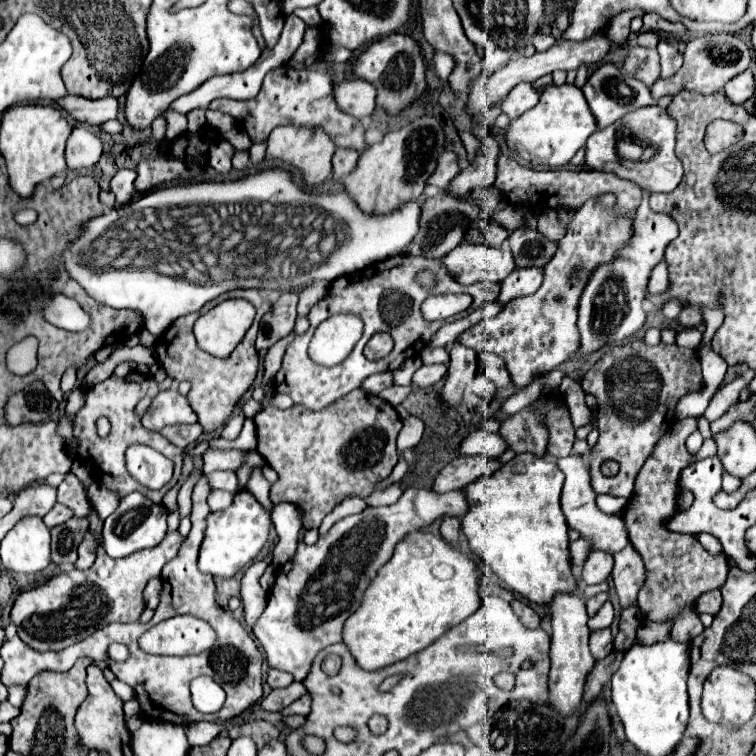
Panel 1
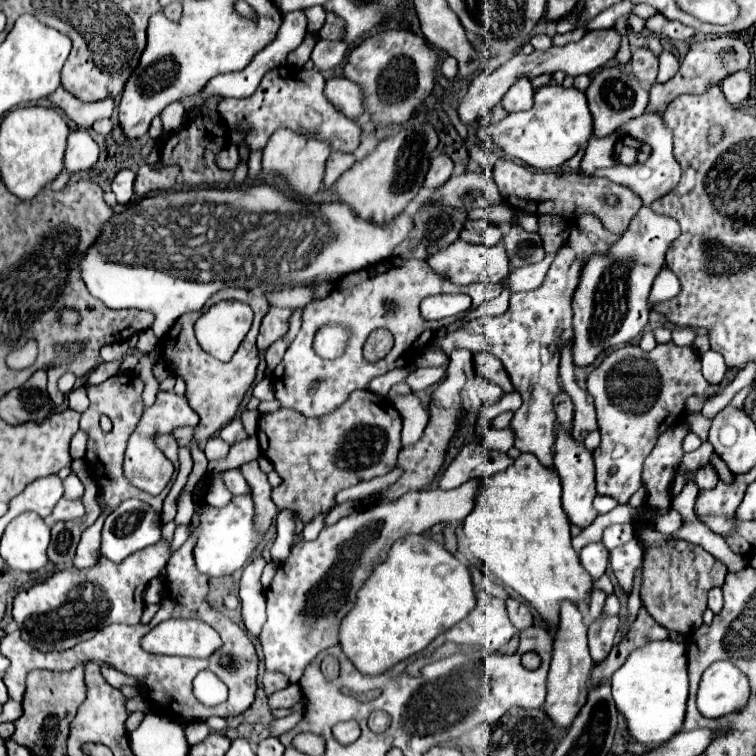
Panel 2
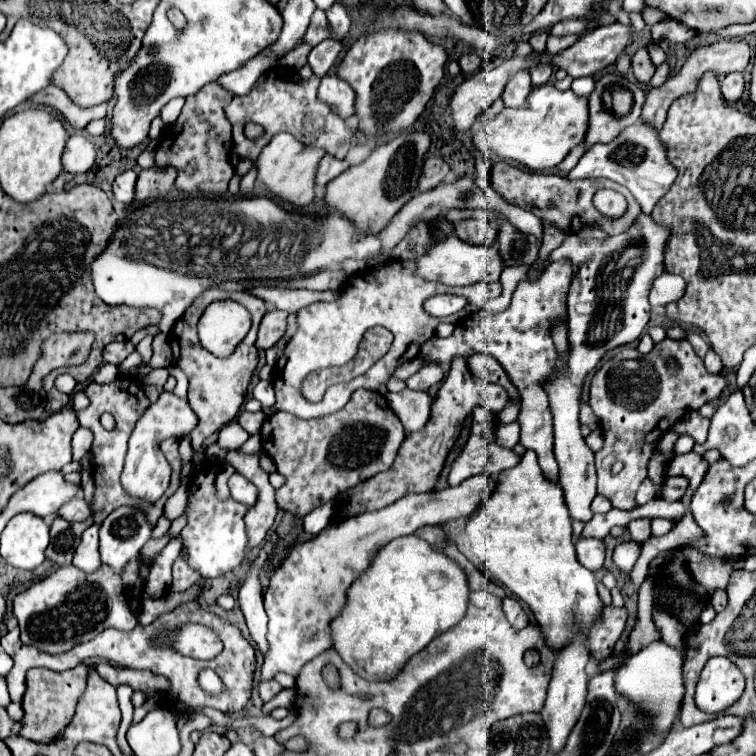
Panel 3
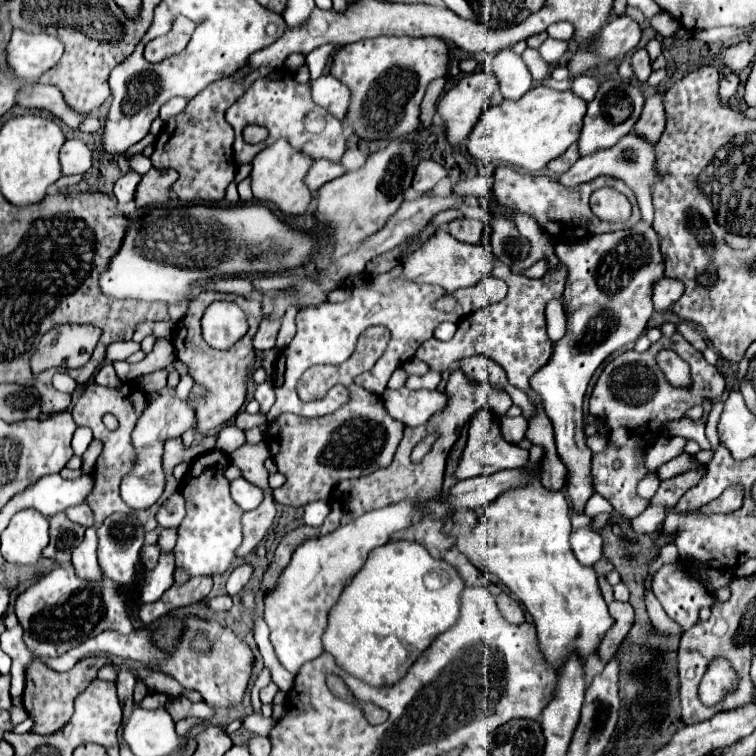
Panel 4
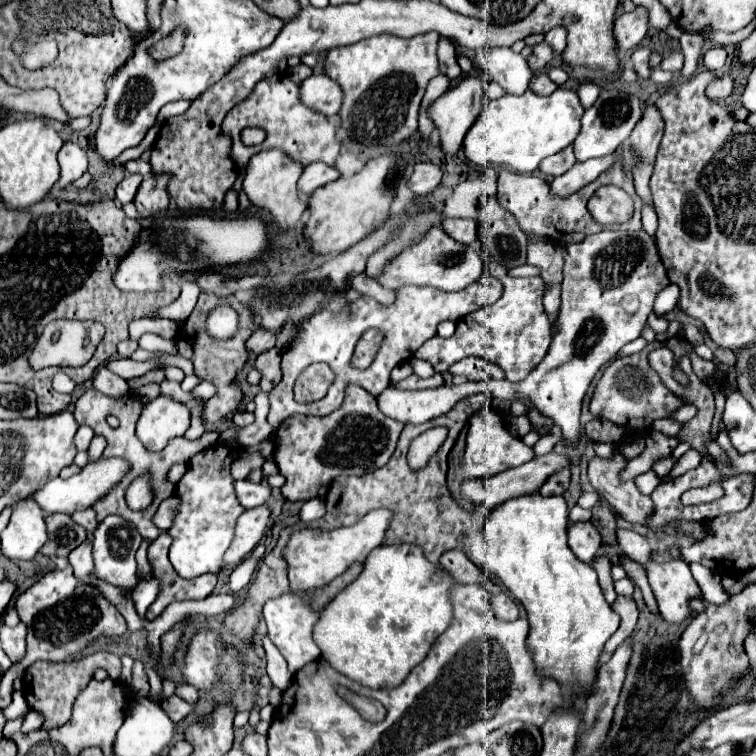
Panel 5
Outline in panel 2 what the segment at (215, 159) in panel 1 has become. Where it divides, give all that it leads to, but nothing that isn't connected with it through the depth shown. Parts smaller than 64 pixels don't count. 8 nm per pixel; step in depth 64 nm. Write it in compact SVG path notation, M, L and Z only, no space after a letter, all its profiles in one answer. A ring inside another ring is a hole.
M230 144L228 148L224 148L220 152L220 156L218 156L220 168L226 168L226 170L236 170L238 162L240 162L240 156L238 156L238 148L234 144Z

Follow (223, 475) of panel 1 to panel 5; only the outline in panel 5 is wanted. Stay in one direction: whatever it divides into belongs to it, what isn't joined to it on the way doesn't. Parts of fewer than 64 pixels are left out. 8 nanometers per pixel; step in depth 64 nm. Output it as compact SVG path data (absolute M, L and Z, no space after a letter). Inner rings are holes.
M238 480L236 482L236 496L240 500L240 504L244 504L244 508L256 508L262 506L270 500L272 496L272 488L266 484L254 484L248 480Z

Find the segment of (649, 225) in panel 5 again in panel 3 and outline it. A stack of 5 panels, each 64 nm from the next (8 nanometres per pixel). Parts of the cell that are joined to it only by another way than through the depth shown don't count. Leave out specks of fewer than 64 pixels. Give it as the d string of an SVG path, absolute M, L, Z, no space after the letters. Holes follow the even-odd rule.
M642 122L622 130L622 134L618 138L614 138L610 144L594 144L580 158L580 164L576 164L576 168L572 168L572 172L568 174L570 180L580 180L580 178L610 178L610 180L626 186L632 192L632 196L636 198L636 202L642 206L644 214L652 214L654 204L660 200L660 196L666 194L666 190L676 180L676 176L678 176L678 172L668 162L666 148L662 146L658 132L654 128L648 128ZM628 146L644 148L644 156L640 160L636 160L636 162L628 160L626 156L632 154Z

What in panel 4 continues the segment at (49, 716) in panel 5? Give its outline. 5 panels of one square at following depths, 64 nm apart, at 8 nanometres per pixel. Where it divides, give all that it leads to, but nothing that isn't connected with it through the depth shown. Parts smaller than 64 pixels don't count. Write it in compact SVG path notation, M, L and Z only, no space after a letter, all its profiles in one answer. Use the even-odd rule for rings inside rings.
M88 656L88 658L80 660L72 670L60 674L42 662L32 662L26 670L26 688L22 694L26 712L36 720L36 726L32 728L32 732L52 734L58 728L62 728L74 712L76 696L86 690L86 686L96 678L96 672L104 666L112 666L112 660L106 656Z

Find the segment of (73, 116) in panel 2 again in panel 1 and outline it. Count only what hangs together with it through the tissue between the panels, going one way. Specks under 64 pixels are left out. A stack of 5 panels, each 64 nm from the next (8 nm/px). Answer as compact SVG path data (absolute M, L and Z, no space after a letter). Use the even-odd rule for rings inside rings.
M64 96L64 100L58 102L74 120L82 122L82 124L90 124L90 126L98 126L106 120L116 118L118 114L118 100L108 96L108 98L100 98L100 100L88 100L88 98L80 98L80 96Z

